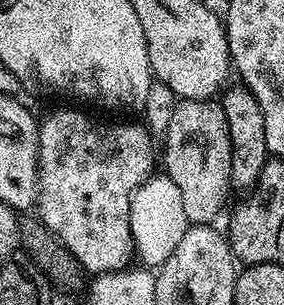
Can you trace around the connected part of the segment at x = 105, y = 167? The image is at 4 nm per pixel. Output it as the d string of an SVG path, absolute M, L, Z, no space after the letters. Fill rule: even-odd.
M52 111L44 120L39 120L38 130L40 153L35 206L40 207L40 222L48 226L85 272L106 275L129 270L137 254L130 225L132 195L154 171L152 139L147 129L136 123L99 123L80 111Z

